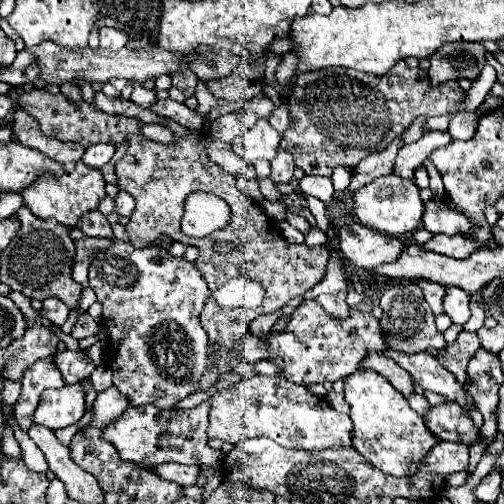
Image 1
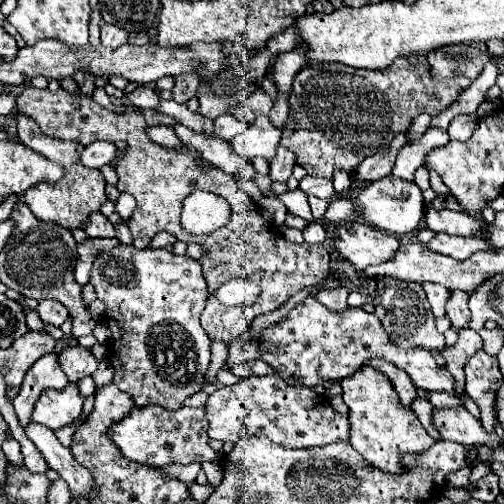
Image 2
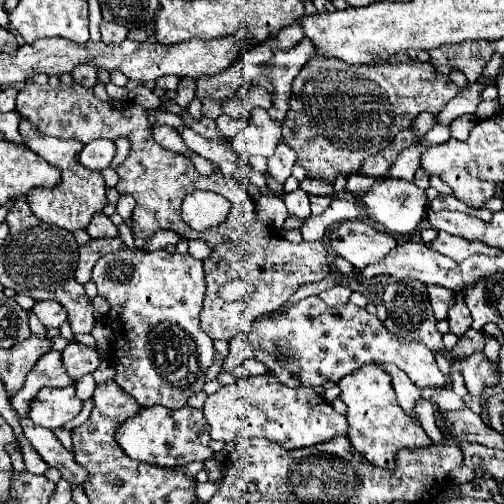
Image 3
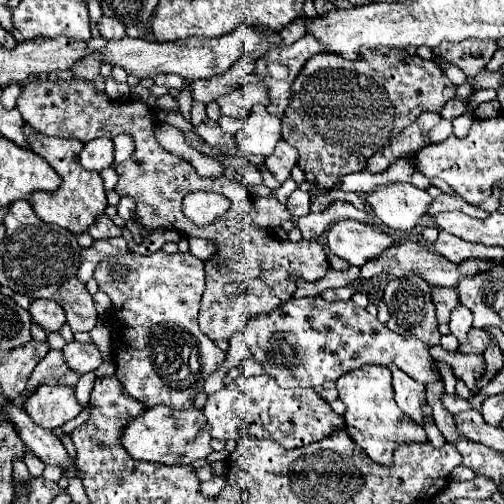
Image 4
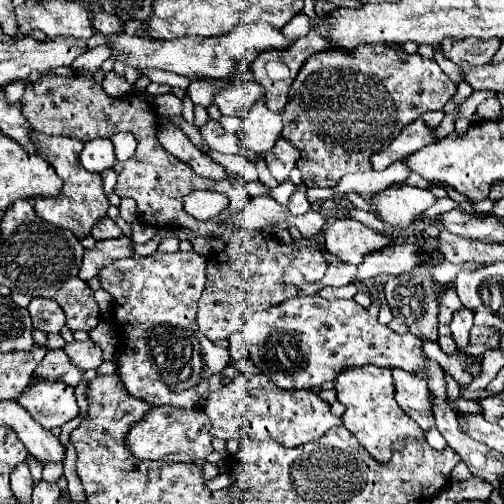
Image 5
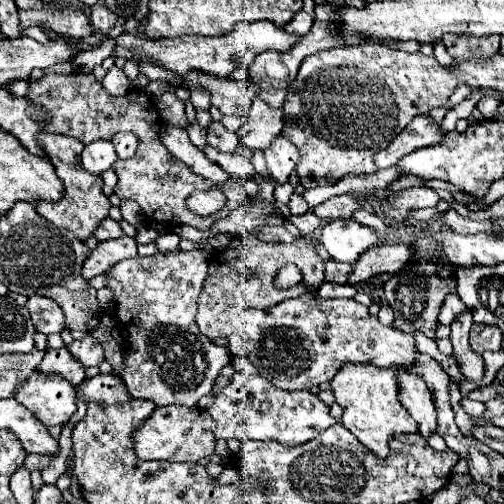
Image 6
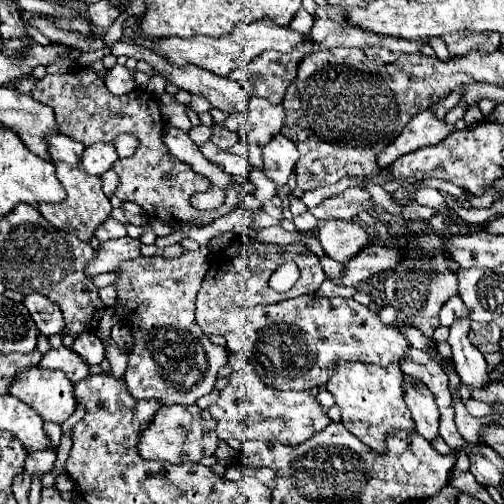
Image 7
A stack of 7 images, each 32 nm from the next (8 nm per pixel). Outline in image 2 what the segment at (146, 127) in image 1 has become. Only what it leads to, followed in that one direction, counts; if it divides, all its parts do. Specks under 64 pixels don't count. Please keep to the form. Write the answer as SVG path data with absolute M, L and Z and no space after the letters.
M146 126L146 134L150 136L150 140L168 148L180 148L182 144L170 126Z

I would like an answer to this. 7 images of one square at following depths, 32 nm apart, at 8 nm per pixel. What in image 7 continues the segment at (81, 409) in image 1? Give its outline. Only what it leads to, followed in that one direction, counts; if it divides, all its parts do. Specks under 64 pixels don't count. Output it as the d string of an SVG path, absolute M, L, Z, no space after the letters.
M30 368L16 378L12 396L30 406L44 422L62 424L76 410L74 384L62 372Z

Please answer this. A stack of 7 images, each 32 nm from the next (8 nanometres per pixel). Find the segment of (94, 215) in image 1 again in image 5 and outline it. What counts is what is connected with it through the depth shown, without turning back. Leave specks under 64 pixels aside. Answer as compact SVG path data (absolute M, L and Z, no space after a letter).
M108 216L100 218L96 222L96 226L92 228L92 238L94 240L106 240L106 238L120 238L122 236L122 230L114 224L114 220L110 220Z

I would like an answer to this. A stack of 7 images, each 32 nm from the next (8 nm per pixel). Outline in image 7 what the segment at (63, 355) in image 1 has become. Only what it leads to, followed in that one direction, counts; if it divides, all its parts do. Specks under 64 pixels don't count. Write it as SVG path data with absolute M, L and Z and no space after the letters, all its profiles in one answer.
M84 332L80 338L76 338L74 344L70 346L70 350L76 352L88 366L100 364L104 360L104 344L92 332L88 332L88 334Z

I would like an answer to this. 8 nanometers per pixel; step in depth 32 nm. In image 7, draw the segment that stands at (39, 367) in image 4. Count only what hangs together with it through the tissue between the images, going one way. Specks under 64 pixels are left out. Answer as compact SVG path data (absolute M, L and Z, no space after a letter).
M62 346L58 350L48 350L40 362L40 368L62 370L66 378L76 384L88 376L88 364L84 364L70 348Z

